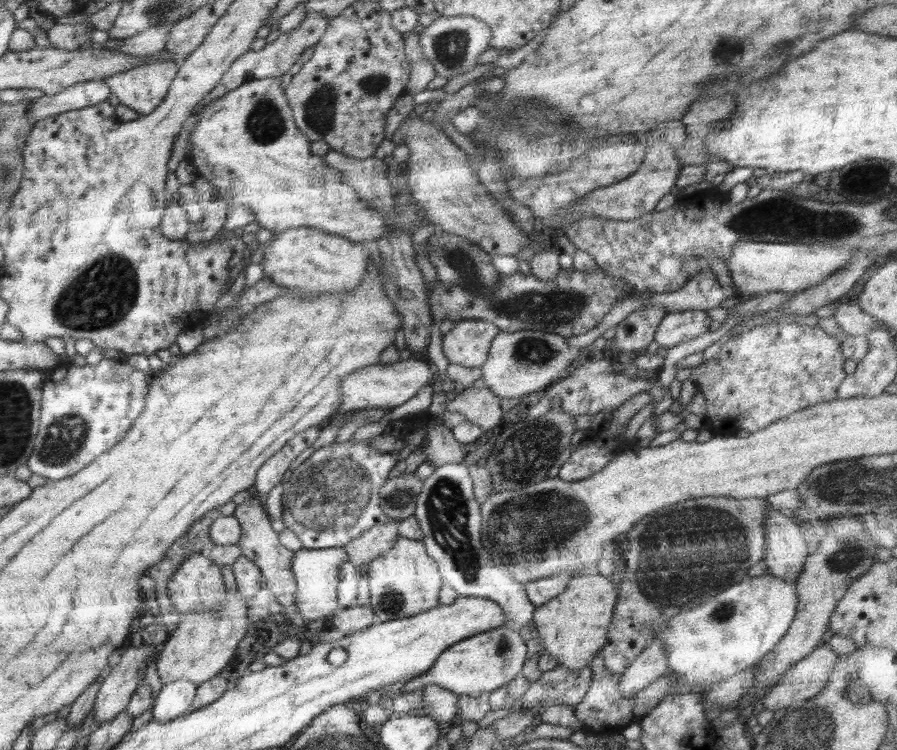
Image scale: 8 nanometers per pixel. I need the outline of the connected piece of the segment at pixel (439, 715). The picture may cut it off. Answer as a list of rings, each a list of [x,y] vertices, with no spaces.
[[[438,685],[423,689],[423,707],[437,722],[457,719],[459,695]]]

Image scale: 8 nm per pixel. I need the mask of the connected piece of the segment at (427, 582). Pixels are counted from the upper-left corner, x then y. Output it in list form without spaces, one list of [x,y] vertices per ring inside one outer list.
[[[399,536],[391,549],[369,562],[367,573],[374,625],[416,616],[440,605],[440,572],[421,540]]]

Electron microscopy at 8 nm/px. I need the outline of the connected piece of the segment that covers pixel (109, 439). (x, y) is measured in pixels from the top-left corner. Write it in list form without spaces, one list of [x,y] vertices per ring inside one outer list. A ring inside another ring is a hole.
[[[106,360],[96,366],[88,365],[61,370],[57,380],[48,378],[44,388],[44,426],[40,426],[40,434],[35,438],[34,454],[27,460],[27,465],[33,474],[44,476],[50,481],[60,481],[74,477],[86,466],[96,460],[100,454],[108,452],[116,446],[140,412],[146,406],[147,391],[150,389],[150,379],[144,372],[135,370],[126,360]]]

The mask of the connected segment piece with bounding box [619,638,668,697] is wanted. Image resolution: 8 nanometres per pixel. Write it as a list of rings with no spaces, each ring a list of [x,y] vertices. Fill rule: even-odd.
[[[654,638],[621,673],[619,693],[623,697],[629,697],[636,691],[650,686],[667,672],[668,657],[665,644],[660,639]]]

